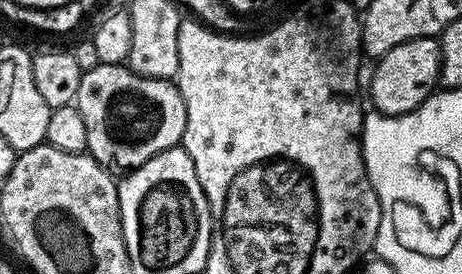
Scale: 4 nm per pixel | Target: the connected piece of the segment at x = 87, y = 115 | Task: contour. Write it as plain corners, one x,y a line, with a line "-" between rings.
98,63
93,69
83,72
81,85
75,94
81,118
85,120
87,151
91,158
112,173
126,173
145,165
157,153
178,147
185,133
185,101
178,86
170,79
150,79
132,71
122,63

